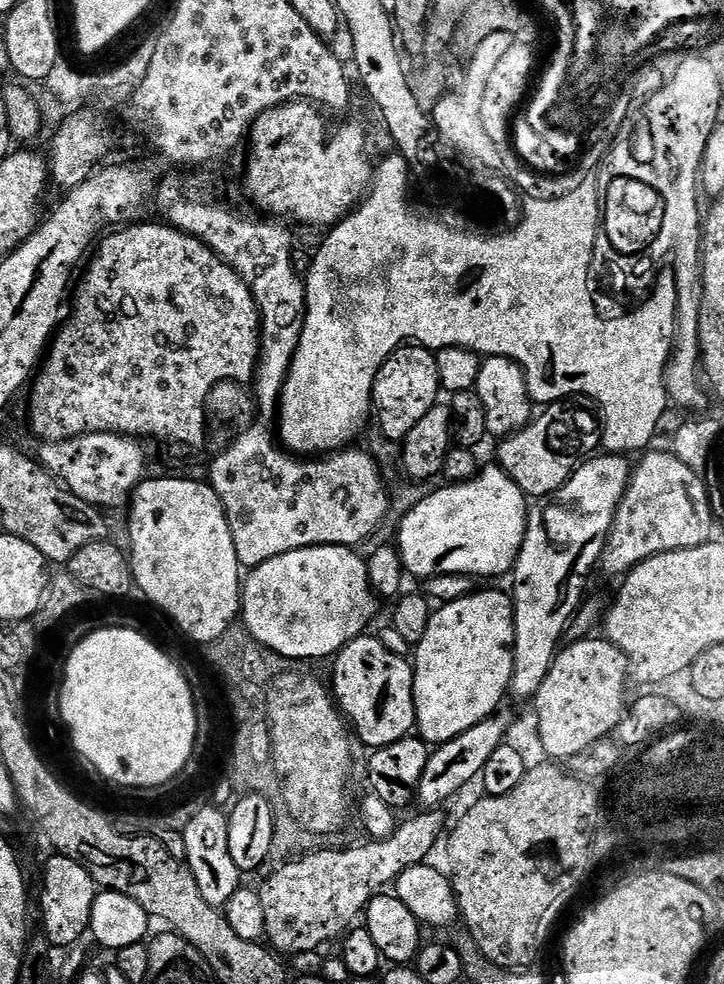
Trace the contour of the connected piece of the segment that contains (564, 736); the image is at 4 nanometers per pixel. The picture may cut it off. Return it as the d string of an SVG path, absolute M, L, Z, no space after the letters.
M589 638L569 643L569 648L561 647L546 674L534 699L536 705L536 732L544 747L545 757L556 762L567 762L582 754L599 740L611 737L624 720L629 707L628 680L630 684L630 661L628 655L607 638Z

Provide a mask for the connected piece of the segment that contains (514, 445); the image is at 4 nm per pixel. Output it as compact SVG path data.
M553 402L515 436L505 436L499 441L499 467L524 491L525 496L551 497L601 447L604 439L601 417L595 407L583 408L580 404L583 403Z

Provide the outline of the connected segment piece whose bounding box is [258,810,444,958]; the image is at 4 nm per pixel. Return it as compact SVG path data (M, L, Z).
M424 810L421 813L421 816L410 817L405 824L403 821L388 839L360 844L357 848L340 848L337 852L315 850L288 863L281 863L276 868L277 872L258 888L264 907L264 934L267 943L277 953L285 952L285 957L291 958L303 952L323 949L323 944L335 936L343 937L359 921L356 920L359 916L361 919L373 896L387 889L384 887L387 884L389 887L410 866L423 864L431 857L428 855L435 850L436 843L440 840L440 831L444 828L443 811Z

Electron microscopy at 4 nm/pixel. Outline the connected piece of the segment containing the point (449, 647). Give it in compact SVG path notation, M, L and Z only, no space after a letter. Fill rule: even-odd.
M473 591L470 596L463 596L460 600L455 600L449 604L437 607L431 613L429 626L426 628L425 637L420 644L414 648L414 706L416 707L416 727L419 739L423 740L429 746L439 746L445 744L448 740L458 738L466 730L478 726L478 722L487 720L489 716L497 711L496 708L509 695L511 686L511 676L514 674L515 658L515 610L513 608L512 597L507 591L504 592L480 592Z

